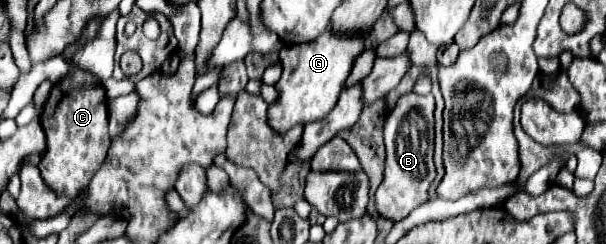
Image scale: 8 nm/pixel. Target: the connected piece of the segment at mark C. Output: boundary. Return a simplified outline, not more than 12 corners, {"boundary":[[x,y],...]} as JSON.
{"boundary":[[89,19],[63,51],[69,73],[39,117],[43,181],[61,197],[89,185],[111,145],[107,93],[71,63],[97,37]]}

